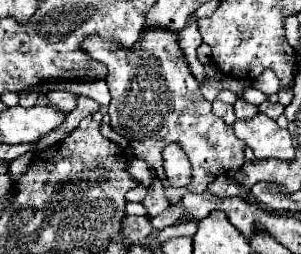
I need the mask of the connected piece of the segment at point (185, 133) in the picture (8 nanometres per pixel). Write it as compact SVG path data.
M151 26L143 30L141 40L133 44L133 50L101 36L89 36L81 42L81 50L107 64L109 76L105 82L111 92L111 128L129 140L137 158L155 166L163 178L161 150L167 144L177 142L186 152L193 180L183 188L175 188L163 178L165 196L171 204L179 202L187 192L205 192L207 184L211 184L219 172L231 174L243 168L245 144L235 136L233 126L227 126L213 114L211 102L203 98L199 82L189 70L175 32Z

